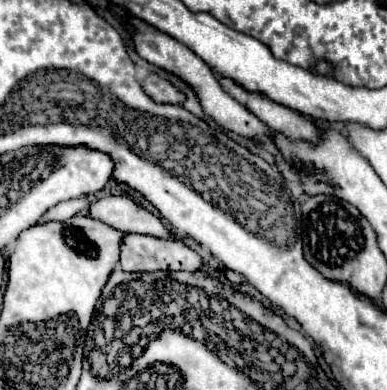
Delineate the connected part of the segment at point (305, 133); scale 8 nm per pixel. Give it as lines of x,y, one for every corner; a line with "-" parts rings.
218,79
218,83
272,131
284,131
284,135
292,135
292,139
312,139
312,135
316,135
316,121
302,113
280,107
280,103
272,103
272,99
264,99
264,95
248,95
248,91
240,91
232,79

